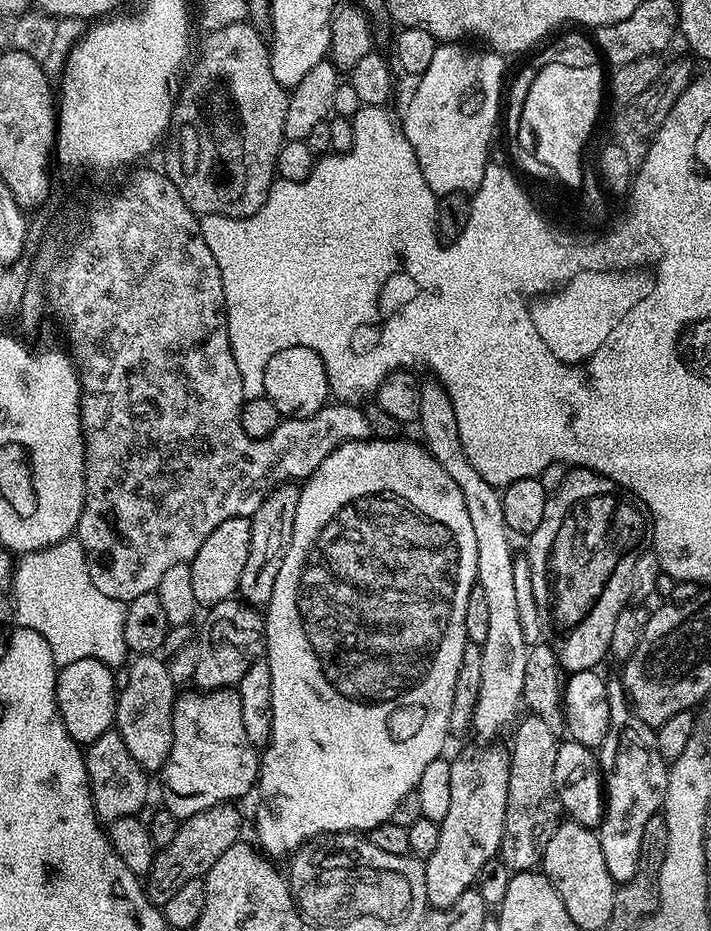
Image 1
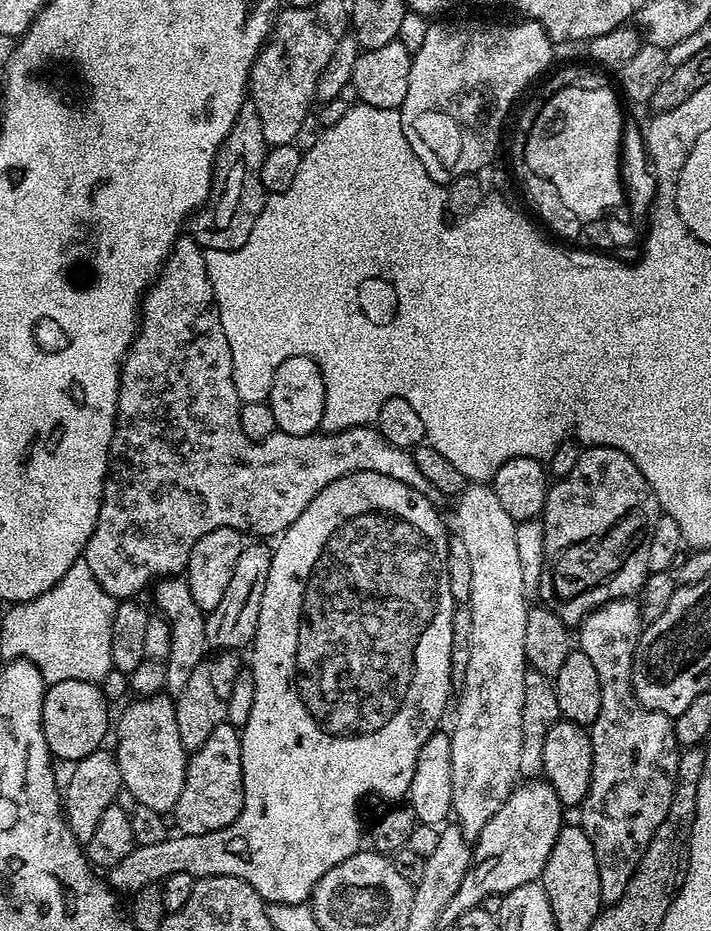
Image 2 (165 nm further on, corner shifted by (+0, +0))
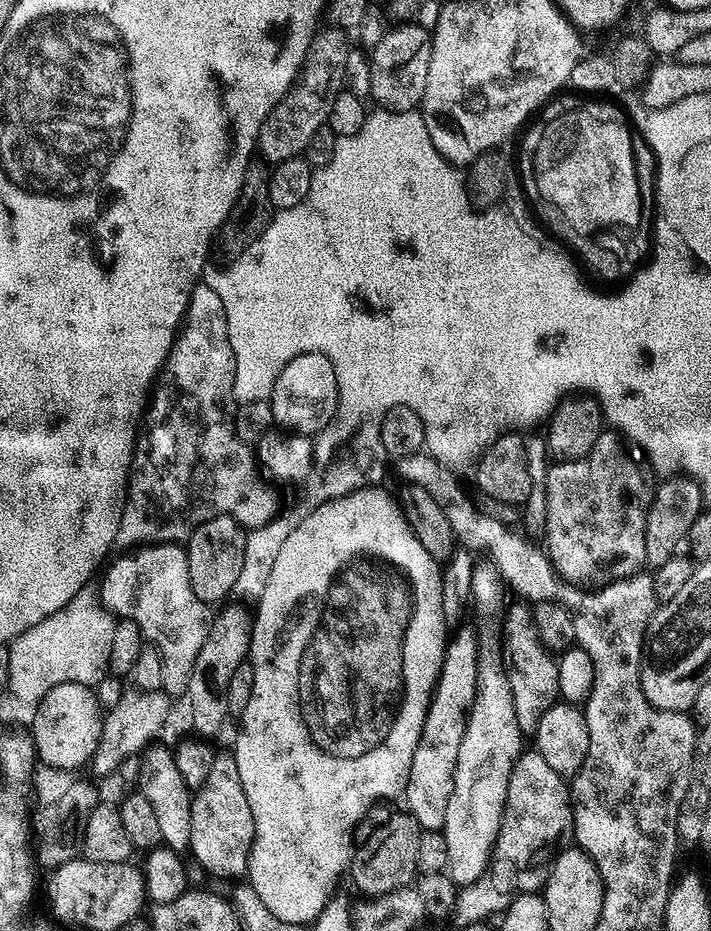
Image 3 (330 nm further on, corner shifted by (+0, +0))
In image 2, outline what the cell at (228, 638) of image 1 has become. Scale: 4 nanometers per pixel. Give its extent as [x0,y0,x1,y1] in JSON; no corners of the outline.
[175,650,242,754]

